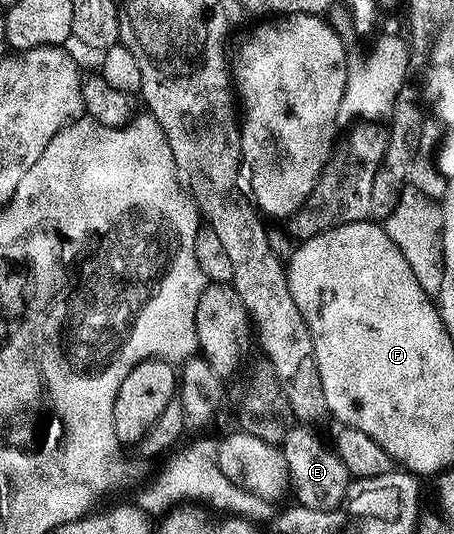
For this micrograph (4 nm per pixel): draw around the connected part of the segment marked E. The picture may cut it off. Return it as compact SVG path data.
M309 424L294 425L287 432L281 451L287 460L291 494L300 505L316 510L336 510L344 503L349 493L351 475L343 464L340 454L313 431Z

